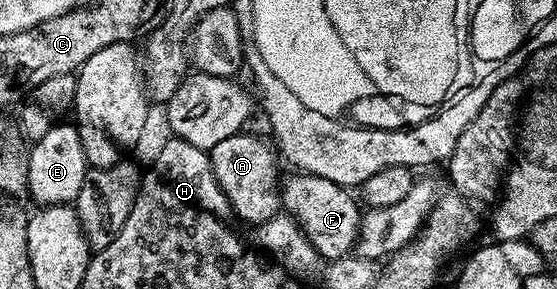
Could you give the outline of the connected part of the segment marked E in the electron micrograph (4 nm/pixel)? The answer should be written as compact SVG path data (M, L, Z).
M56 122L39 140L30 145L27 157L27 190L36 205L70 205L85 182L89 165L74 123Z

